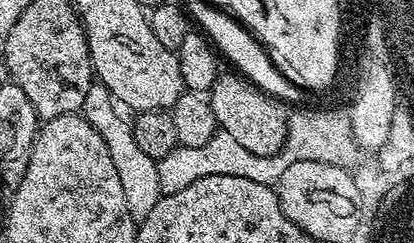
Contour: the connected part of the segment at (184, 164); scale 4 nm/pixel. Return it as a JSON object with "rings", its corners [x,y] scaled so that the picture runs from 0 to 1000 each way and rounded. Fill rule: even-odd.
{"rings":[[[705,469],[693,494],[693,601],[669,638],[601,630],[601,613],[563,580],[553,547],[522,535],[519,560],[476,613],[425,601],[413,630],[389,646],[379,667],[379,745],[389,753],[389,807],[428,794],[454,761],[466,761],[466,745],[486,745],[486,728],[517,720],[601,728],[601,745],[664,761],[671,757],[679,712],[688,712],[688,695],[717,663],[838,679],[857,621],[862,626],[862,593],[850,543],[838,556],[785,556],[785,523],[737,523],[737,490]]]}

